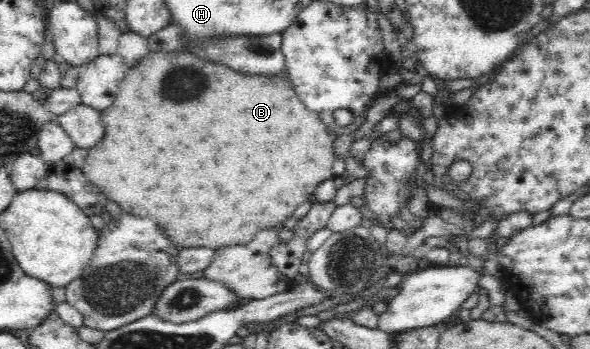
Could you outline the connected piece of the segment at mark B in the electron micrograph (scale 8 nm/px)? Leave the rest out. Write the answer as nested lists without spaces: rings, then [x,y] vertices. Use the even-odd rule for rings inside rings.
[[[149,51],[137,66],[129,68],[125,80],[120,82],[117,102],[113,102],[105,112],[101,111],[101,122],[105,126],[103,140],[89,150],[85,156],[82,174],[94,187],[99,188],[107,200],[113,200],[119,204],[119,208],[127,214],[155,216],[155,224],[165,232],[165,236],[175,242],[181,248],[207,248],[218,249],[228,247],[229,244],[246,245],[260,230],[277,227],[293,217],[295,209],[303,202],[309,201],[313,190],[323,182],[332,179],[333,166],[333,142],[335,135],[327,132],[325,125],[317,114],[305,112],[305,105],[297,100],[297,93],[291,87],[289,78],[261,76],[243,76],[228,66],[219,63],[211,63],[195,56],[191,52],[153,52]],[[173,104],[183,114],[185,120],[173,120]]]

